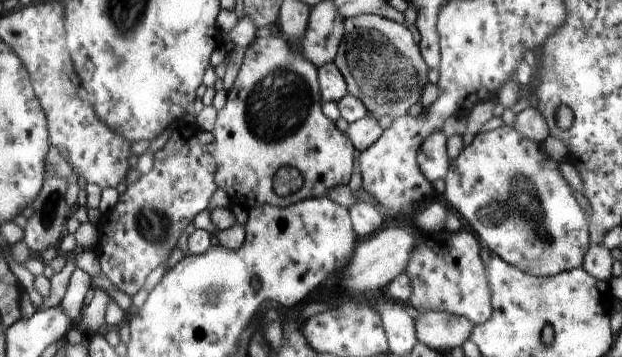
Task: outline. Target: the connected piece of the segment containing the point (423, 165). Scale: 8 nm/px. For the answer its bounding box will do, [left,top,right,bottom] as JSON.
[418,131,448,185]

